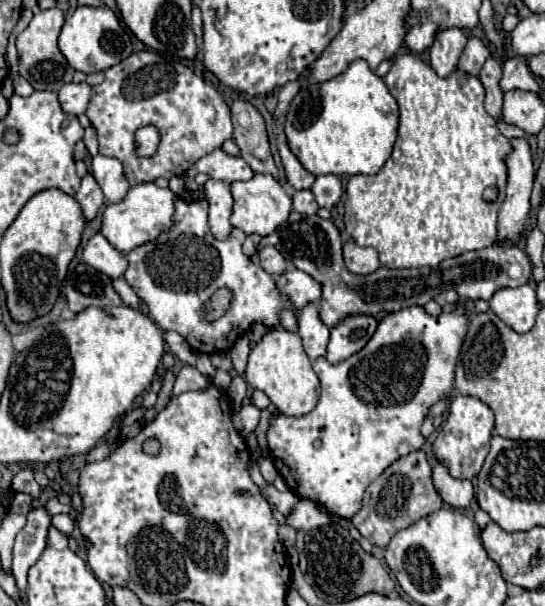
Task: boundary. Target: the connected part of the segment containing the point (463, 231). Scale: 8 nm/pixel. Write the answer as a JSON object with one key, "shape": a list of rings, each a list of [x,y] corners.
{"shape":[[[401,53],[393,59],[389,73],[385,75],[385,85],[389,87],[391,95],[395,97],[395,101],[399,103],[399,137],[395,141],[395,149],[393,155],[387,159],[387,163],[383,165],[383,169],[371,177],[371,175],[353,175],[347,183],[347,201],[345,201],[345,229],[347,233],[355,239],[357,245],[367,245],[379,251],[379,261],[381,265],[389,267],[389,269],[417,269],[417,267],[433,267],[439,265],[441,261],[449,259],[449,257],[457,257],[465,251],[473,251],[473,249],[483,249],[495,243],[495,225],[497,225],[497,211],[501,207],[501,201],[505,201],[505,187],[507,187],[507,165],[505,165],[505,157],[513,151],[511,143],[507,137],[501,135],[501,131],[497,129],[497,121],[493,117],[489,117],[489,113],[483,107],[485,101],[485,87],[483,83],[461,71],[455,69],[449,77],[439,77],[425,61],[421,61],[415,53]]]}

